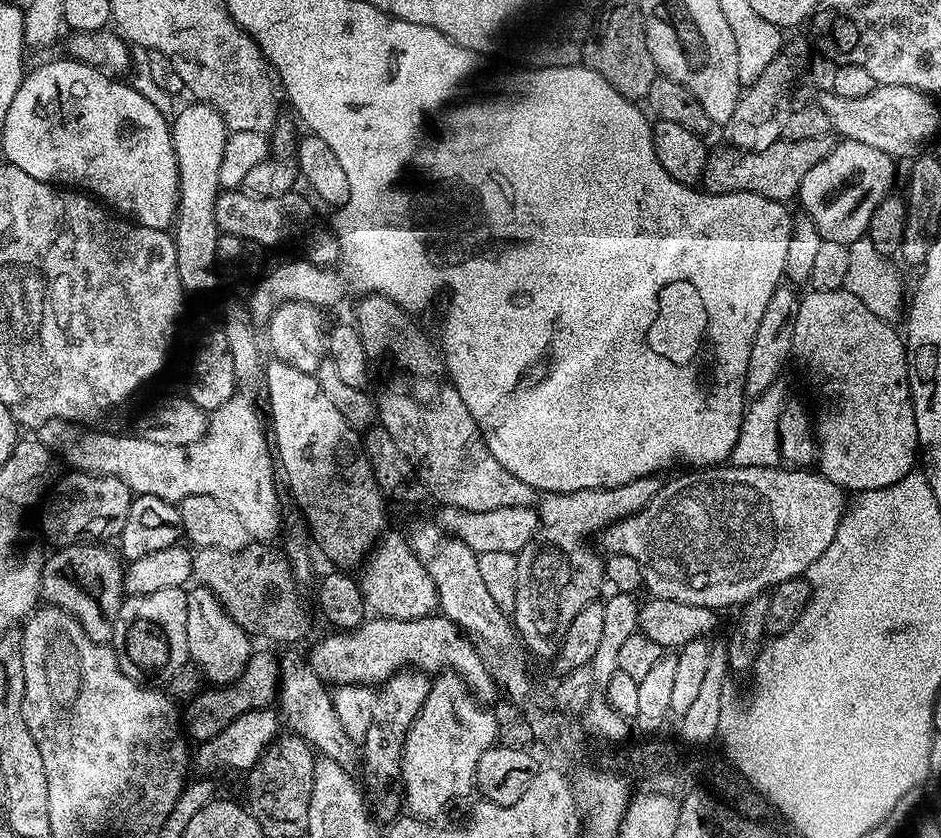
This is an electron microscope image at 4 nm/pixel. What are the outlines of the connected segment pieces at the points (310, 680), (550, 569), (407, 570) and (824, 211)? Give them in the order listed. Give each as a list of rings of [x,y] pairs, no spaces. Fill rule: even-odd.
[[[289,652],[284,658],[279,659],[279,685],[276,700],[285,727],[295,735],[302,737],[316,749],[334,755],[342,765],[352,768],[356,763],[358,751],[356,742],[346,735],[343,730],[339,711],[334,700],[330,698],[329,689],[322,686],[307,667],[306,662],[295,652]]]
[[[653,474],[613,488],[550,492],[539,497],[540,531],[516,553],[514,610],[510,614],[529,653],[555,657],[578,610],[597,599],[601,595],[600,587],[605,587],[604,560],[595,547],[592,549],[584,541],[584,536],[591,532],[599,533],[615,520],[642,510],[642,506],[646,506],[646,502],[658,494],[662,483],[661,477],[658,477]]]
[[[393,529],[385,535],[367,576],[367,599],[371,603],[373,600],[376,603],[373,605],[381,612],[427,612],[435,609],[436,602],[442,598],[438,578],[427,571],[413,537],[400,530]]]
[[[841,139],[802,178],[798,201],[803,215],[809,216],[818,226],[818,234],[830,242],[853,244],[867,233],[870,214],[893,191],[892,183],[896,180],[897,161],[890,154],[882,154],[882,150],[874,150],[874,146],[866,146],[866,142],[854,142]]]

